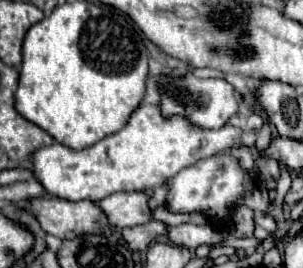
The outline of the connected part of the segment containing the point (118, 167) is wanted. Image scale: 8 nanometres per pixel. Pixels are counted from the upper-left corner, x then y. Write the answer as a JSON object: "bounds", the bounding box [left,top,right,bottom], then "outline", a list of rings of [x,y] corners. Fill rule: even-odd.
{"bounds":[31,104,239,202],"outline":[[[143,104],[129,116],[121,130],[101,138],[89,148],[73,150],[53,142],[51,146],[35,150],[31,156],[33,176],[49,196],[73,202],[97,202],[113,192],[135,192],[159,186],[181,168],[187,168],[201,158],[209,158],[221,150],[231,150],[239,144],[237,136],[239,130],[235,126],[227,124],[219,130],[203,130],[183,116],[163,118],[157,104]]]}

